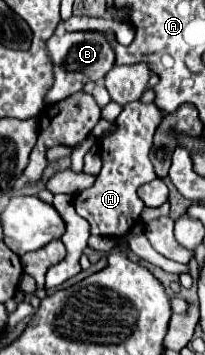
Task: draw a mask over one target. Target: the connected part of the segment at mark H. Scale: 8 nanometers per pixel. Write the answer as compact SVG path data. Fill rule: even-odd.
M128 102L124 106L124 110L120 112L120 116L116 118L116 130L110 134L110 136L104 136L98 140L98 146L102 146L100 150L100 158L102 158L102 170L100 174L96 176L96 182L92 188L88 190L82 190L80 194L74 196L76 200L76 212L86 218L90 222L90 234L98 234L98 236L112 236L112 238L122 238L126 236L134 224L140 220L140 212L144 208L144 202L138 198L136 190L154 180L154 172L150 172L150 166L148 166L148 150L150 150L150 144L152 144L152 136L154 136L154 130L158 128L158 124L162 122L164 114L162 110L156 108L156 104L144 104L144 102Z

